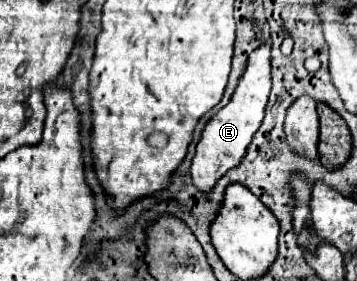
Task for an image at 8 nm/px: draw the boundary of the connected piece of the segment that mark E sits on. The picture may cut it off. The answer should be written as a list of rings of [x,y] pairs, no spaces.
[[[261,44],[257,50],[251,52],[251,56],[247,60],[247,68],[245,68],[243,76],[239,78],[237,88],[231,96],[231,102],[227,106],[223,106],[205,124],[201,140],[197,142],[197,152],[195,152],[193,164],[191,164],[191,178],[193,178],[195,186],[199,186],[199,190],[211,190],[211,186],[215,186],[215,182],[227,170],[235,168],[241,162],[243,152],[247,150],[253,134],[257,132],[257,128],[263,122],[263,112],[267,106],[269,90],[271,90],[271,44]]]

